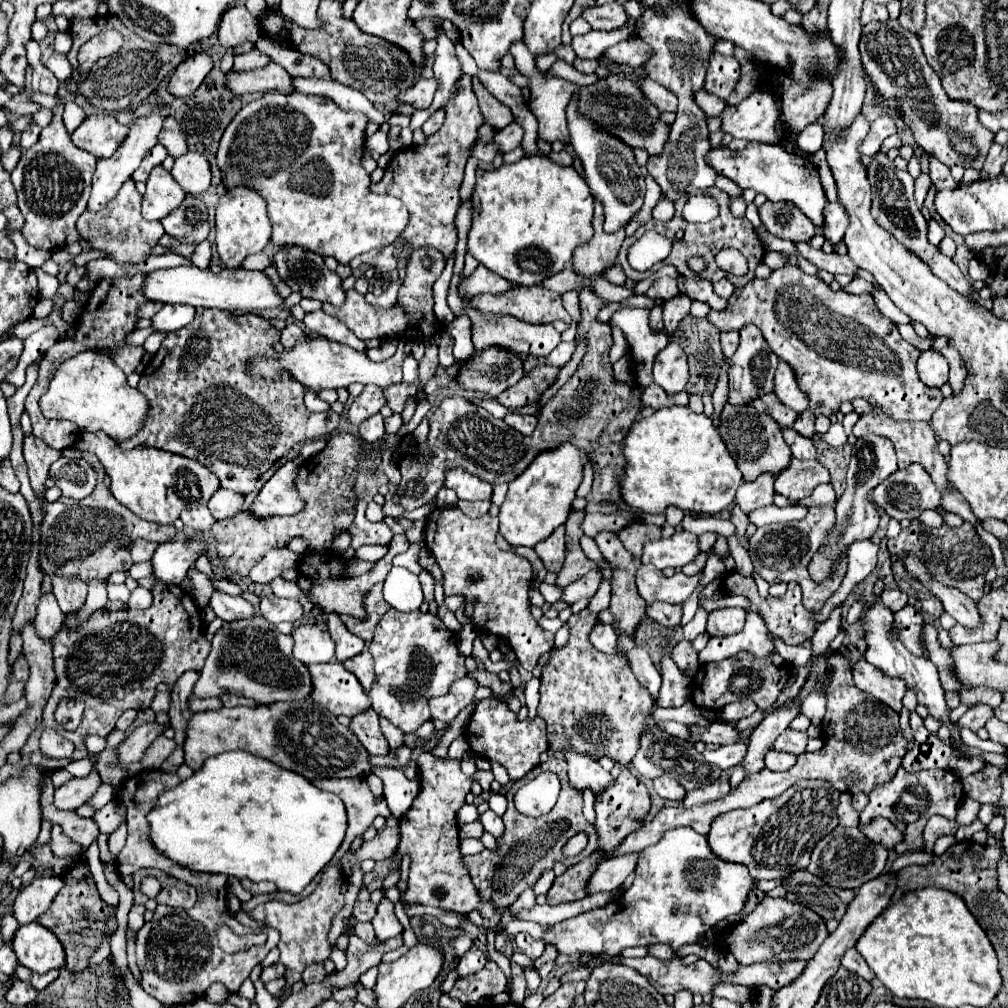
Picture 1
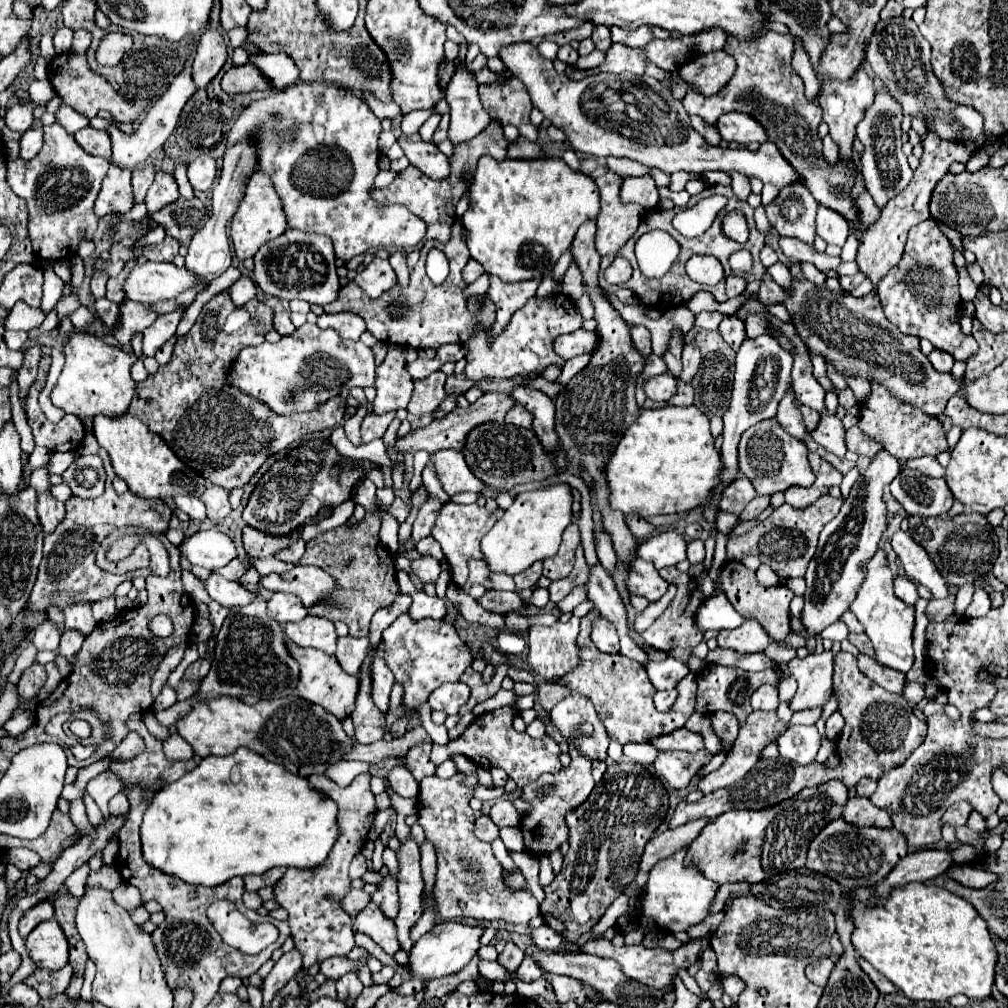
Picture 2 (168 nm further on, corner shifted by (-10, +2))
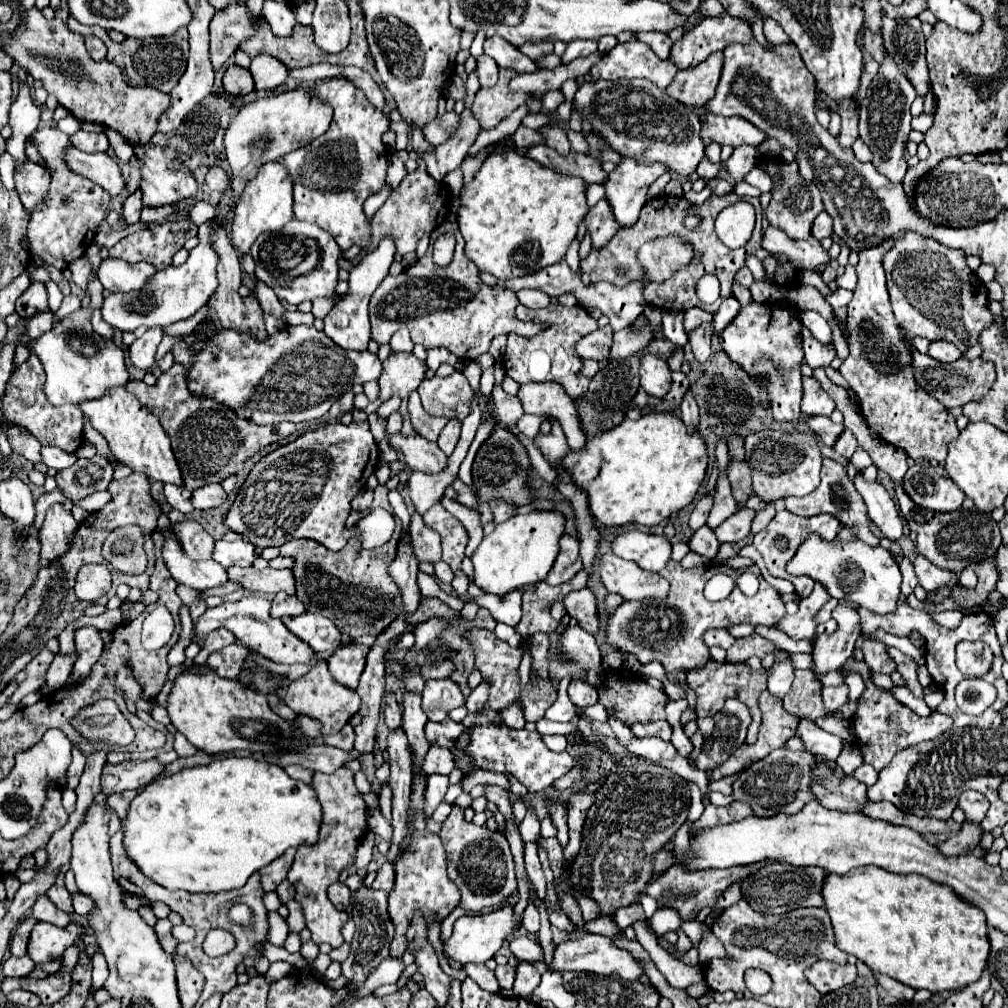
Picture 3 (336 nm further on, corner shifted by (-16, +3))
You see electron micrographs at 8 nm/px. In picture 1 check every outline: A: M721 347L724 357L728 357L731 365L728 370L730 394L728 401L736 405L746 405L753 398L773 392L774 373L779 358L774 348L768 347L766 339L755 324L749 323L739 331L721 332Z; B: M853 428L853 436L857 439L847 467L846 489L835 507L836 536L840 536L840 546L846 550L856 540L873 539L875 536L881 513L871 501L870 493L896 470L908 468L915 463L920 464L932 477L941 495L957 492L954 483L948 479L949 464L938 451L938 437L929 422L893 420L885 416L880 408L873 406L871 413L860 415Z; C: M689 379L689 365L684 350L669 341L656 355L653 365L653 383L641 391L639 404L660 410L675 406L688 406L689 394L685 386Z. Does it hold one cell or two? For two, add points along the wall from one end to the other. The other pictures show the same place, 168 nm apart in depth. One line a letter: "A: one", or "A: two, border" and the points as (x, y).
A: two, border (739, 331), (739, 344), (730, 358)
B: two, border (857, 439), (865, 432), (875, 432), (878, 435), (886, 436), (893, 443), (898, 468)
C: two, border (653, 383), (657, 383), (669, 394), (684, 391)

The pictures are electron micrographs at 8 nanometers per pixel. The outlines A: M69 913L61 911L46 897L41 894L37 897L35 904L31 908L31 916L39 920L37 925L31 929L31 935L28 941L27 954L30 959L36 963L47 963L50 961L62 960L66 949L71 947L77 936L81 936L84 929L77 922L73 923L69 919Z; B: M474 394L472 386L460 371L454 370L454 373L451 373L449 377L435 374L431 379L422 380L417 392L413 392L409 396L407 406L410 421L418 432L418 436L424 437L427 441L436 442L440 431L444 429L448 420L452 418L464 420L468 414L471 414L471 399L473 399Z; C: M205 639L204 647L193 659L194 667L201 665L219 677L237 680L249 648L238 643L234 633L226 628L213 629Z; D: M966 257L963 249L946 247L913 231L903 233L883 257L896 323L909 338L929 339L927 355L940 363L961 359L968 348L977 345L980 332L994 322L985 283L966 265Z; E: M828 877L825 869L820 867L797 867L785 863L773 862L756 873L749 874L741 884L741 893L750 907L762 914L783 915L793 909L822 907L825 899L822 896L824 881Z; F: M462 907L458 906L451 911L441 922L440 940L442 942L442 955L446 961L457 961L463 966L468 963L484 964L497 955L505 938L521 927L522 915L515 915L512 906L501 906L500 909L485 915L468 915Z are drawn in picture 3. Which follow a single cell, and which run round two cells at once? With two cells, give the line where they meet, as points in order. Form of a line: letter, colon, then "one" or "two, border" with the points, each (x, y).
A: two, border (70, 921), (64, 926), (47, 921), (39, 922)
B: two, border (417, 391), (421, 406), (429, 414), (445, 416), (449, 419)
C: two, border (237, 643), (232, 642), (212, 652), (206, 659), (205, 668)
D: two, border (931, 341), (948, 340), (963, 353)
E: one
F: two, border (466, 914), (463, 914), (452, 925), (451, 933), (441, 941)

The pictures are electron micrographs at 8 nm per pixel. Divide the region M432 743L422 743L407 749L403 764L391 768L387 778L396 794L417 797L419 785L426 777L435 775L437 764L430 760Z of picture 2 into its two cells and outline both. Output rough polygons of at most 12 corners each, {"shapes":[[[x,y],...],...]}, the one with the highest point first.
{"shapes":[[[432,743],[407,749],[403,765],[421,785],[435,775]],[[406,766],[391,768],[389,784],[396,794],[417,797],[419,785]]]}

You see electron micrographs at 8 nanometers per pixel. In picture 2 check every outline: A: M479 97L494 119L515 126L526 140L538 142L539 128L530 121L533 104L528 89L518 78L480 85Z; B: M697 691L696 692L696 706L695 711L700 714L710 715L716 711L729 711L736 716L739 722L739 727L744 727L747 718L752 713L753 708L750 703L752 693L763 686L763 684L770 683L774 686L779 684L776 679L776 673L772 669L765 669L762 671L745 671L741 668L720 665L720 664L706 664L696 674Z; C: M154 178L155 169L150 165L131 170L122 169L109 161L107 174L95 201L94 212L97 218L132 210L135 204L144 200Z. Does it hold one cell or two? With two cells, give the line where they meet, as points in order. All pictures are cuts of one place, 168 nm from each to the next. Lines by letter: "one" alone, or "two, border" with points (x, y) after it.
A: one
B: one
C: two, border (132, 170), (130, 172), (130, 182), (134, 204)

